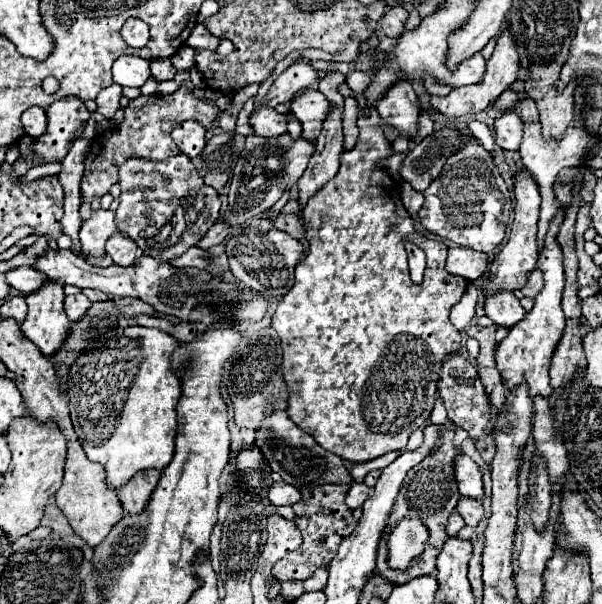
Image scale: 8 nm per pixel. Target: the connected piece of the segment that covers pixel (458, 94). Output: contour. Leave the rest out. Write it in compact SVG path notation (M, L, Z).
M505 29L505 33L497 39L497 45L495 45L495 51L491 55L491 59L487 61L487 73L485 73L485 79L477 85L467 85L467 87L459 87L459 89L453 89L447 97L431 97L431 107L449 117L449 119L455 119L455 117L463 117L463 115L471 115L471 113L479 113L483 109L487 109L505 89L511 87L511 83L517 79L517 71L519 71L519 57L517 57L517 45L509 33L509 29Z

